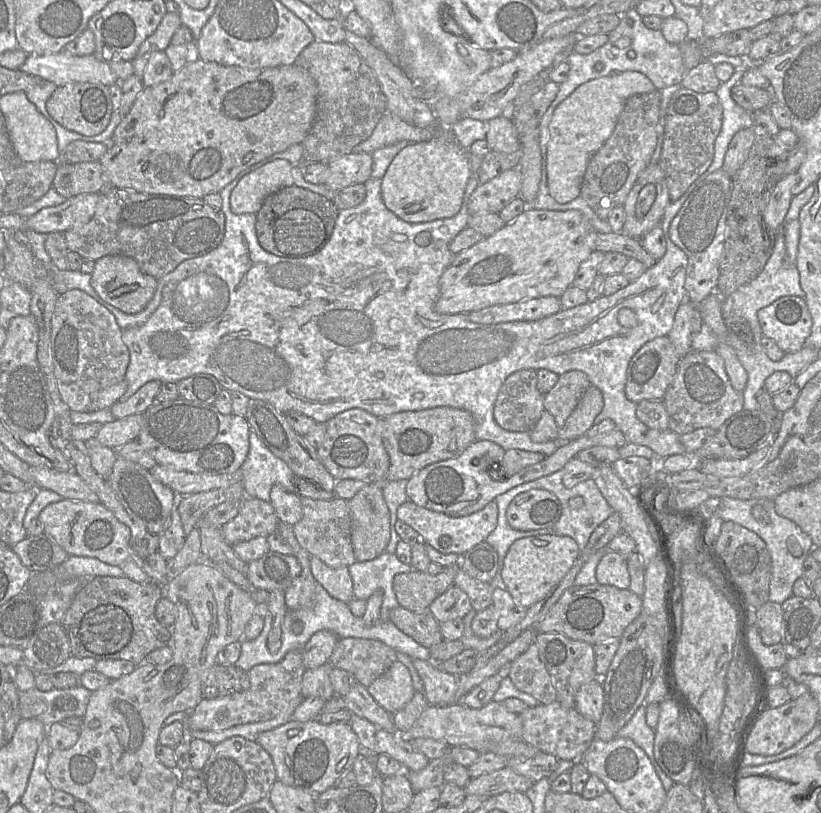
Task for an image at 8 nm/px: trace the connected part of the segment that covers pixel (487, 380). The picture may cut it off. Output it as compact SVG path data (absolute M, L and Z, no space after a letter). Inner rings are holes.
M295 144L295 145L290 146L285 151L275 153L272 156L270 156L266 159L263 159L260 162L257 162L256 164L253 164L253 165L245 168L243 171L241 171L229 184L227 184L219 192L221 195L221 198L222 198L222 205L221 205L220 209L223 211L224 216L225 216L225 235L224 235L223 241L221 242L220 246L217 247L215 250L213 250L203 256L190 258L190 259L182 261L172 271L168 272L167 274L165 274L162 277L160 277L159 279L157 279L157 288L154 293L154 296L144 310L142 310L138 313L135 313L135 314L127 314L127 313L122 312L118 308L108 304L104 300L99 301L99 303L102 306L104 306L106 309L108 309L111 312L116 314L115 315L116 322L120 326L120 328L123 330L122 339L123 339L123 342L125 343L125 345L127 346L127 348L129 350L129 354L130 354L129 364L128 364L128 368L127 368L126 375L125 375L125 380L127 382L127 388L126 388L126 391L124 392L124 394L119 398L118 401L123 402L123 401L127 400L139 388L141 388L144 384L146 384L149 381L157 380L157 381L160 381L161 383L168 383L168 382L177 383L180 380L188 378L195 374L210 374L210 375L213 375L220 382L220 384L223 388L226 388L230 391L238 391L238 392L244 394L245 396L249 397L250 399L266 401L266 402L270 403L271 405L273 405L277 411L279 411L283 414L290 412L290 411L295 411L300 414L304 414L304 415L314 419L316 421L316 423L325 423L328 420L330 420L332 417L334 417L335 415L337 415L343 411L346 411L348 409L352 409L352 408L363 409L363 410L369 412L370 414L375 415L378 418L385 418L387 416L390 416L390 415L398 413L398 412L419 411L419 410L425 410L425 409L440 407L440 406L463 409L463 410L469 411L474 417L475 435L476 435L477 440L488 440L488 441L494 442L494 443L498 444L499 446L501 446L505 451L510 450L510 449L520 449L520 450L525 450L525 451L541 453L541 454L544 454L546 457L549 457L558 449L558 447L561 443L559 443L558 441L548 441L548 442L537 443L537 442L532 441L532 439L530 438L529 432L509 431L509 430L506 430L506 429L502 428L501 426L499 426L499 424L495 421L494 415L493 415L493 410L494 410L495 401L497 399L497 395L499 393L499 390L500 390L502 384L506 380L506 378L518 370L533 369L533 370L537 371L539 369L547 369L558 375L561 375L561 374L571 371L571 370L579 370L579 371L584 372L588 376L588 378L591 382L591 385L593 385L593 386L597 387L599 390L601 390L602 395L603 395L604 407L603 407L602 411L595 418L594 424L598 424L605 419L612 420L615 423L616 428L624 434L624 436L627 440L627 443L633 443L633 444L638 444L638 445L642 445L642 446L647 446L653 450L653 452L656 454L656 456L659 459L664 459L670 455L682 454L682 453L686 452L684 445L680 441L680 435L676 434L675 432L671 431L670 429L656 430L656 429L649 428L642 421L639 420L639 418L636 415L637 403L634 403L627 398L626 393L625 393L625 386L626 386L626 379L627 379L627 368L628 368L628 365L629 365L632 357L648 341L651 341L657 337L667 336L669 334L669 332L671 331L673 324L674 324L676 312L677 312L679 306L686 300L685 279L686 279L686 268L687 268L687 264L688 264L688 258L687 258L687 255L685 254L685 252L671 240L671 238L669 236L669 229L670 229L672 220L676 217L676 215L678 214L679 210L681 209L683 203L687 200L687 198L690 196L690 193L695 188L696 181L694 181L689 186L687 191L679 199L677 199L676 201L670 201L669 204L665 207L664 214L663 214L663 217L660 222L660 226L663 230L663 233L664 233L664 236L666 239L666 252L665 252L664 256L660 260L658 260L652 267L648 268L644 272L643 275L641 275L636 280L630 282L630 284L628 284L625 288L622 288L619 291L617 291L614 294L609 295L609 296L602 295L595 301L592 301L592 302L588 301L585 304L582 304L582 305L579 305L579 306L576 306L576 307L570 308L570 309L562 309L561 311L559 311L556 314L553 314L551 316L548 316L546 318L543 318L543 319L537 320L537 321L515 321L515 322L505 322L505 323L498 323L498 324L479 324L479 323L472 322L468 318L466 313L439 314L434 309L435 303L440 294L440 278L441 278L443 272L451 265L451 263L453 262L455 255L456 255L450 250L449 245L450 245L451 241L456 237L456 235L458 235L464 228L466 228L468 226L468 220L470 217L470 214L468 211L468 202L469 201L465 201L462 204L460 211L451 218L437 219L437 220L433 220L433 221L429 221L429 222L422 222L422 223L409 223L409 222L406 222L406 221L400 219L398 216L396 216L393 212L391 212L385 206L385 204L382 200L382 193L381 193L382 178L379 179L379 178L371 177L367 182L364 183L366 186L366 195L365 195L365 199L363 200L363 202L356 207L342 209L338 212L335 226L334 226L334 229L332 231L330 238L317 252L315 252L315 250L313 250L313 251L310 251L311 255L301 254L301 255L298 255L297 257L293 257L293 258L279 257L277 255L274 255L274 254L266 251L265 249L263 249L261 247L261 245L258 241L256 229L255 229L256 214L254 214L254 213L235 214L232 212L231 206L230 206L230 194L231 194L232 190L234 189L234 187L237 185L237 183L240 181L240 179L243 176L245 176L246 174L256 170L257 168L261 167L262 165L264 165L272 160L275 160L275 159L285 159L288 162L290 162L292 165L298 164L300 171L302 171L302 175L303 175L304 168L308 164L313 162L310 160L304 160L304 148L303 148L302 144ZM623 308L630 308L635 312L635 314L638 318L638 324L635 327L626 327L626 326L623 326L619 322L619 312Z

